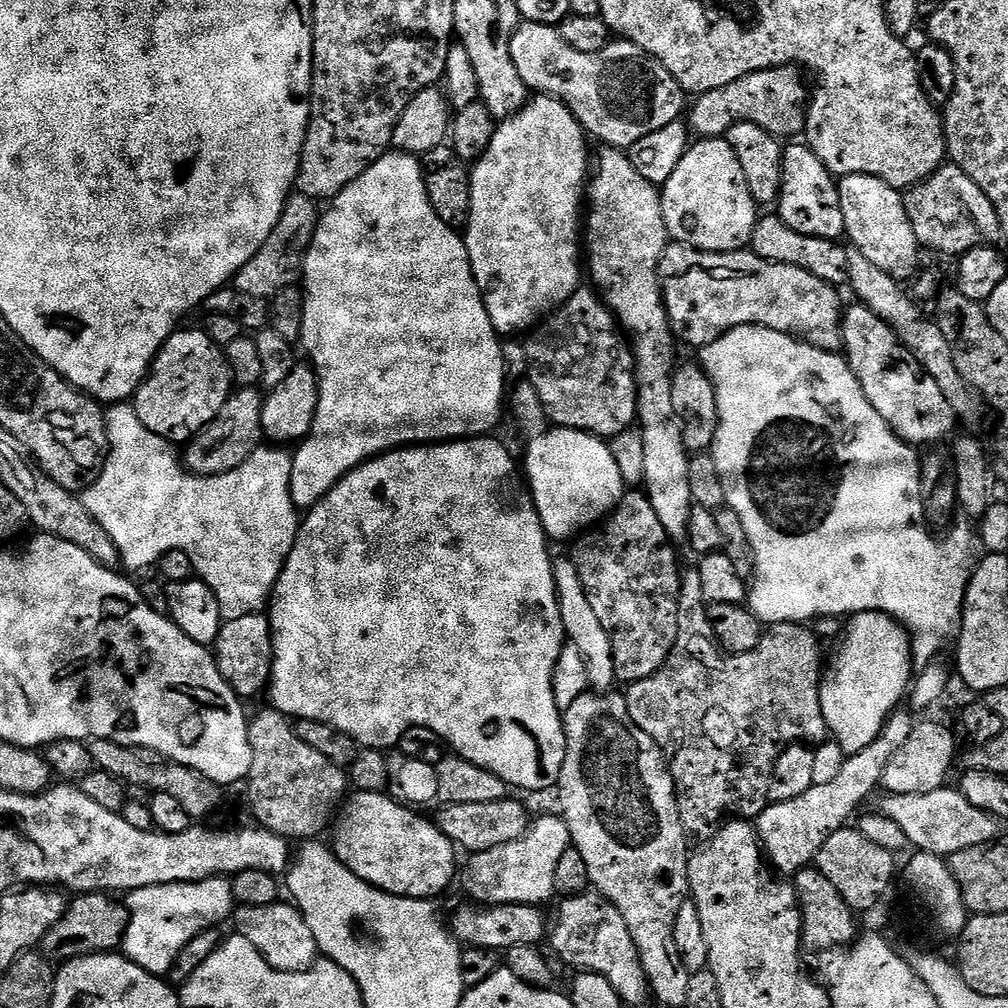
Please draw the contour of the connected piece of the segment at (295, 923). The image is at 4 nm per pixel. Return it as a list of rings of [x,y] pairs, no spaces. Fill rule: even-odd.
[[[284,903],[267,904],[266,907],[239,905],[233,911],[232,923],[234,922],[235,926],[233,929],[262,954],[272,969],[279,972],[301,972],[315,963],[320,953],[316,938],[298,908],[291,903]]]

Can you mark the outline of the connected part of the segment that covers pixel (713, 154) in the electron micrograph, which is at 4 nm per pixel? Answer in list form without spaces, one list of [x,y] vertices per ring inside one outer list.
[[[727,138],[697,139],[675,167],[674,174],[662,185],[660,201],[666,230],[677,244],[689,244],[700,252],[738,252],[747,249],[752,243],[752,231],[758,219],[758,205],[746,186],[742,162],[738,162],[738,154],[734,154]]]

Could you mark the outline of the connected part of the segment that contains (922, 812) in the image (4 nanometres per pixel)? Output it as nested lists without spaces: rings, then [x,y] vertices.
[[[945,786],[930,790],[926,794],[888,794],[883,798],[885,800],[878,804],[879,811],[883,812],[886,818],[894,818],[902,834],[906,834],[909,845],[921,852],[947,858],[958,850],[989,844],[1002,832],[1001,821],[986,810],[978,810],[978,806],[966,802],[966,798],[955,787]]]

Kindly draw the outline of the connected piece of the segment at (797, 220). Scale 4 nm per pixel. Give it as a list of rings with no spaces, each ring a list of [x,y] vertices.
[[[807,143],[789,144],[792,145],[784,148],[782,162],[782,182],[778,201],[780,220],[786,222],[790,230],[798,230],[798,234],[810,234],[810,238],[840,240],[845,231],[837,177],[833,176],[831,170],[822,162],[822,158],[818,158],[818,154],[814,154],[814,150],[808,147]]]

